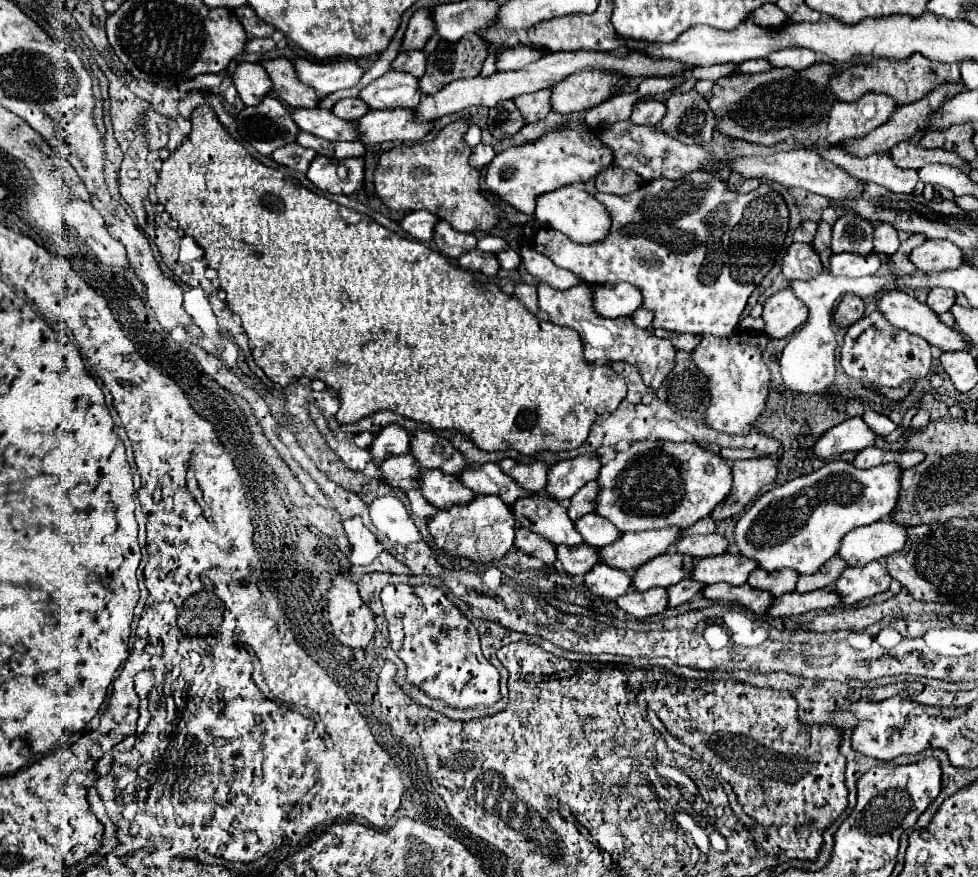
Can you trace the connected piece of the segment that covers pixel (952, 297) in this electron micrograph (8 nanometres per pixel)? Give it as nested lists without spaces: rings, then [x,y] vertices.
[[[940,287],[930,289],[928,301],[926,301],[926,305],[928,305],[934,313],[938,313],[938,315],[950,311],[950,307],[952,307],[954,303],[956,303],[956,293],[950,291],[950,289],[940,289]]]

